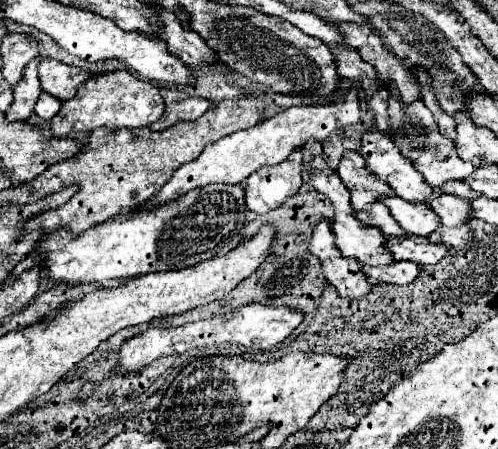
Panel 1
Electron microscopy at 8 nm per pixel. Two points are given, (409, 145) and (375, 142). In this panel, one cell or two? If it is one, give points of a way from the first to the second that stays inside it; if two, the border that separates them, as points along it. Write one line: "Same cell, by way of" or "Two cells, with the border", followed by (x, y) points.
Two cells, with the border (391, 136), (397, 150), (400, 150), (400, 153), (413, 163), (413, 166), (424, 176), (428, 185), (430, 187), (442, 188)

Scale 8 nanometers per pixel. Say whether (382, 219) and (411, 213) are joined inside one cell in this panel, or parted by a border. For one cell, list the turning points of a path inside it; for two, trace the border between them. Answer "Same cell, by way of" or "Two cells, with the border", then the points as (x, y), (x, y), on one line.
Two cells, with the border (380, 200), (388, 207), (390, 215), (407, 234)

